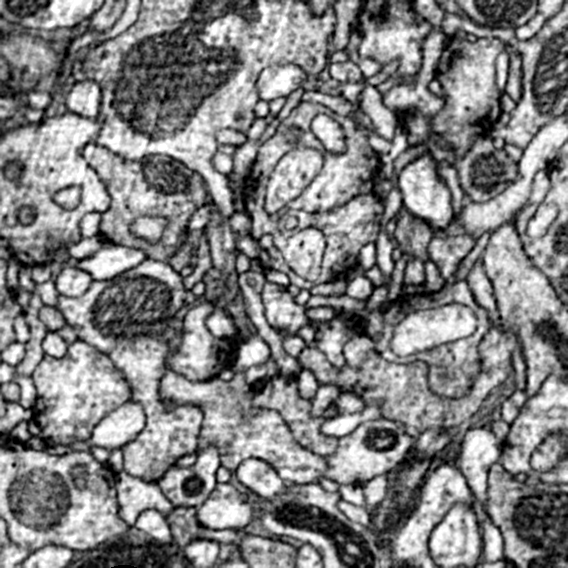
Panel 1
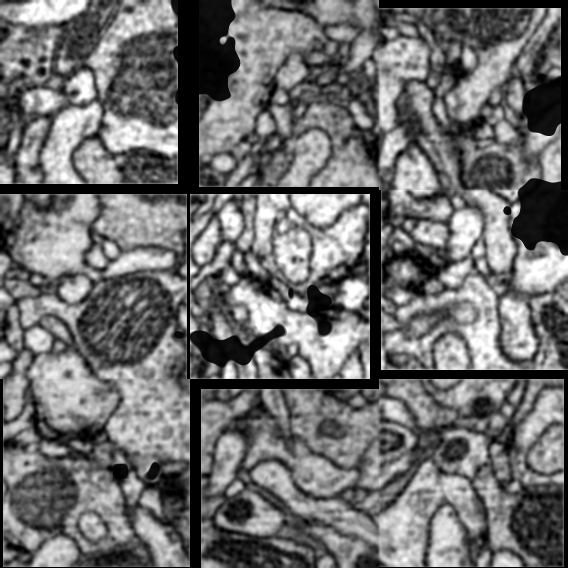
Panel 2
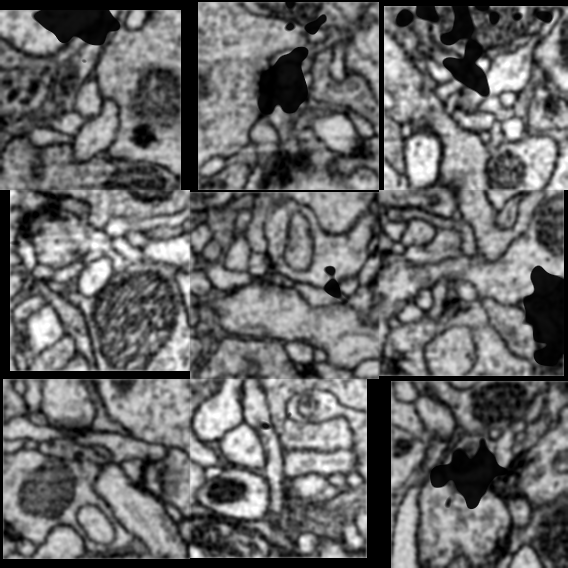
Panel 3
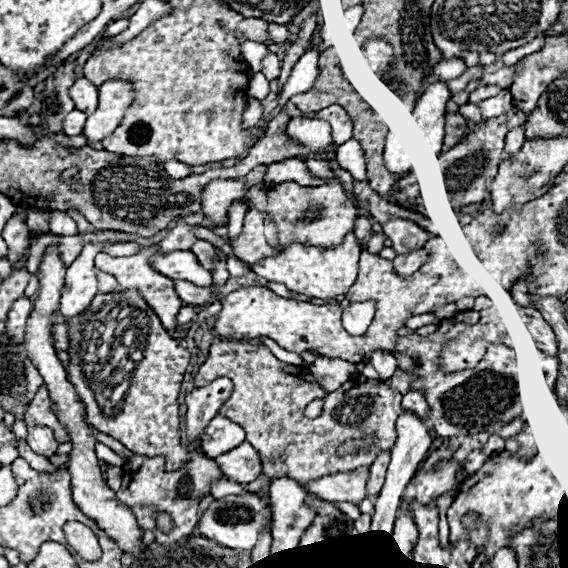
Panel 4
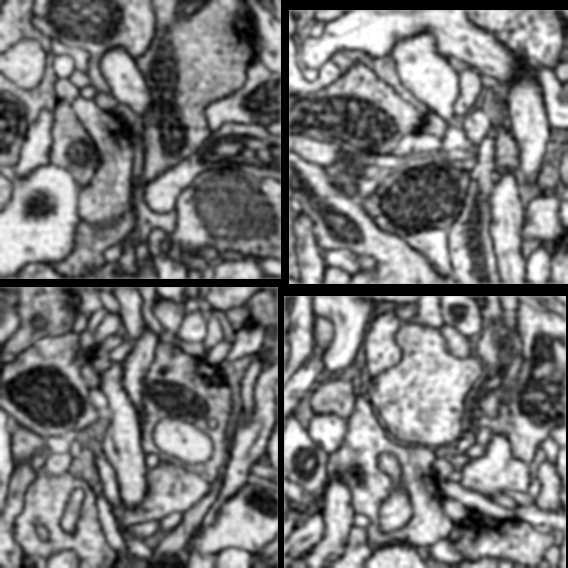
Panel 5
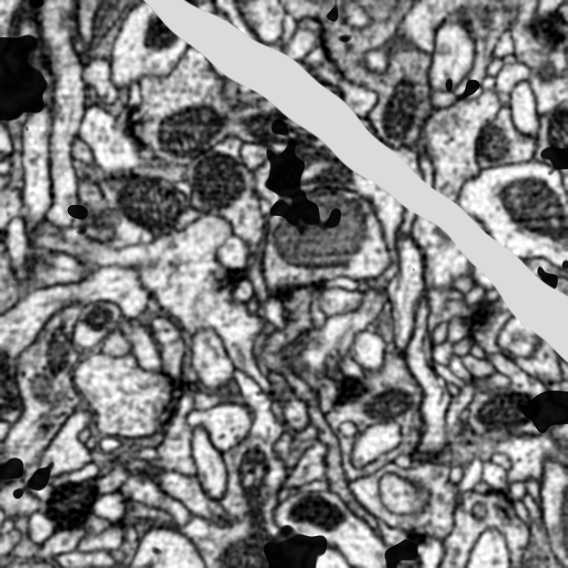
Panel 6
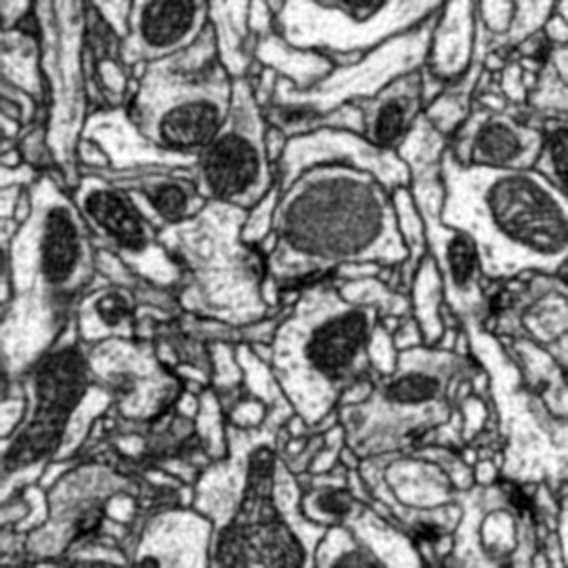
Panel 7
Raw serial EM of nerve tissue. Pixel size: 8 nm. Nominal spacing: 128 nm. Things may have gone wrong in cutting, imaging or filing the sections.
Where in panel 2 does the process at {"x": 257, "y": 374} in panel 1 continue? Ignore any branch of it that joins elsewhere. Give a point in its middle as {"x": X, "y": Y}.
{"x": 131, "y": 346}

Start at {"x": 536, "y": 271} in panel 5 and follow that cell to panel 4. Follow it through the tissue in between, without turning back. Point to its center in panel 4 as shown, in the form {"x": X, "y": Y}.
{"x": 17, "y": 318}

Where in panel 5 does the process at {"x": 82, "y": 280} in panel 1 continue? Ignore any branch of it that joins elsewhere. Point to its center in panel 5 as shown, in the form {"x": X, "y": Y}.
{"x": 459, "y": 312}

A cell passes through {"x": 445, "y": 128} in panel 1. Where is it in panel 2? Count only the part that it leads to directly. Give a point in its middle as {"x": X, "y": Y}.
{"x": 472, "y": 91}

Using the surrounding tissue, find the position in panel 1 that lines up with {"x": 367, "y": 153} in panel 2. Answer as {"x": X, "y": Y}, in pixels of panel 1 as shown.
{"x": 358, "y": 156}

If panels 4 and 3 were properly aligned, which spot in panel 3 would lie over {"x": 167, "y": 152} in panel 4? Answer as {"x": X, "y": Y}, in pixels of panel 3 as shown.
{"x": 172, "y": 155}

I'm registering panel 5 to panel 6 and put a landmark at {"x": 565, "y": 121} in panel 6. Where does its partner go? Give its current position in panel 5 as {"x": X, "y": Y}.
{"x": 2, "y": 121}

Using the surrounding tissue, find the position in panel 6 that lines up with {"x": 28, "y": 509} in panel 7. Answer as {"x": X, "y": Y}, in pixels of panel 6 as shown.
{"x": 26, "y": 511}

